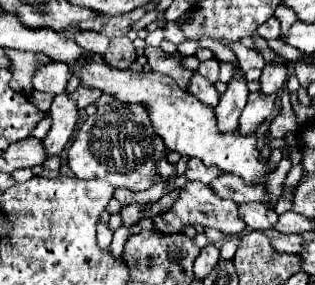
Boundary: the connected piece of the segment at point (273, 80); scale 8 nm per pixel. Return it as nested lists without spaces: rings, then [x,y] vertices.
[[[275,66],[275,68],[281,68],[281,70],[265,70],[263,68],[263,74],[261,74],[261,92],[263,94],[279,92],[289,78],[289,68],[287,66]]]

